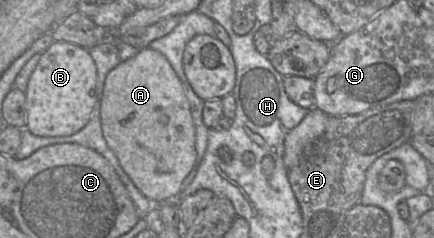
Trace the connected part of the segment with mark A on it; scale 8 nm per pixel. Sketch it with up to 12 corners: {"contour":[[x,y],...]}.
{"contour":[[143,48],[108,73],[107,145],[152,204],[196,160],[182,83]]}

